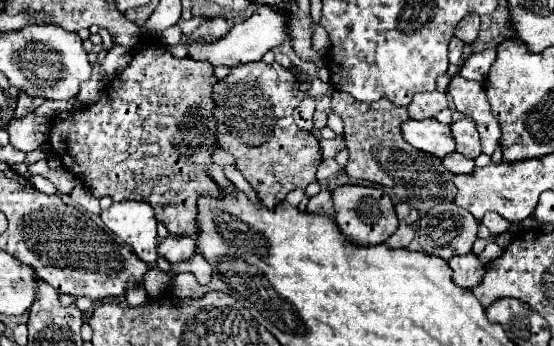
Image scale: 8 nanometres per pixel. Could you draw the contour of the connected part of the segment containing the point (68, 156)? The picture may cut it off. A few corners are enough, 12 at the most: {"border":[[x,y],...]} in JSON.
{"border":[[141,40],[47,144],[95,198],[197,236],[209,62]]}

